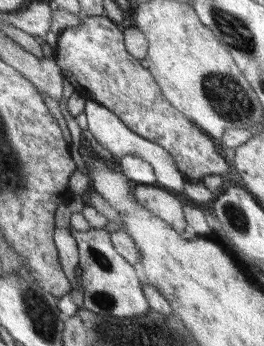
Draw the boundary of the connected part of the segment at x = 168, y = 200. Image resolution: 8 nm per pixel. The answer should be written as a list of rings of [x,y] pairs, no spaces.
[[[136,184],[134,198],[149,212],[153,212],[159,219],[171,225],[171,228],[175,229],[177,233],[185,234],[188,225],[185,212],[186,206],[177,196],[169,194],[165,188]]]

